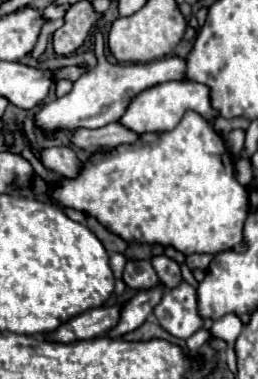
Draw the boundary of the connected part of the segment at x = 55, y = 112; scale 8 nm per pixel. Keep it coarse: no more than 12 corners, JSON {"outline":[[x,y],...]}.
{"outline":[[96,31],[97,65],[49,101],[43,131],[117,121],[153,85],[185,79],[185,61],[109,63]]}

